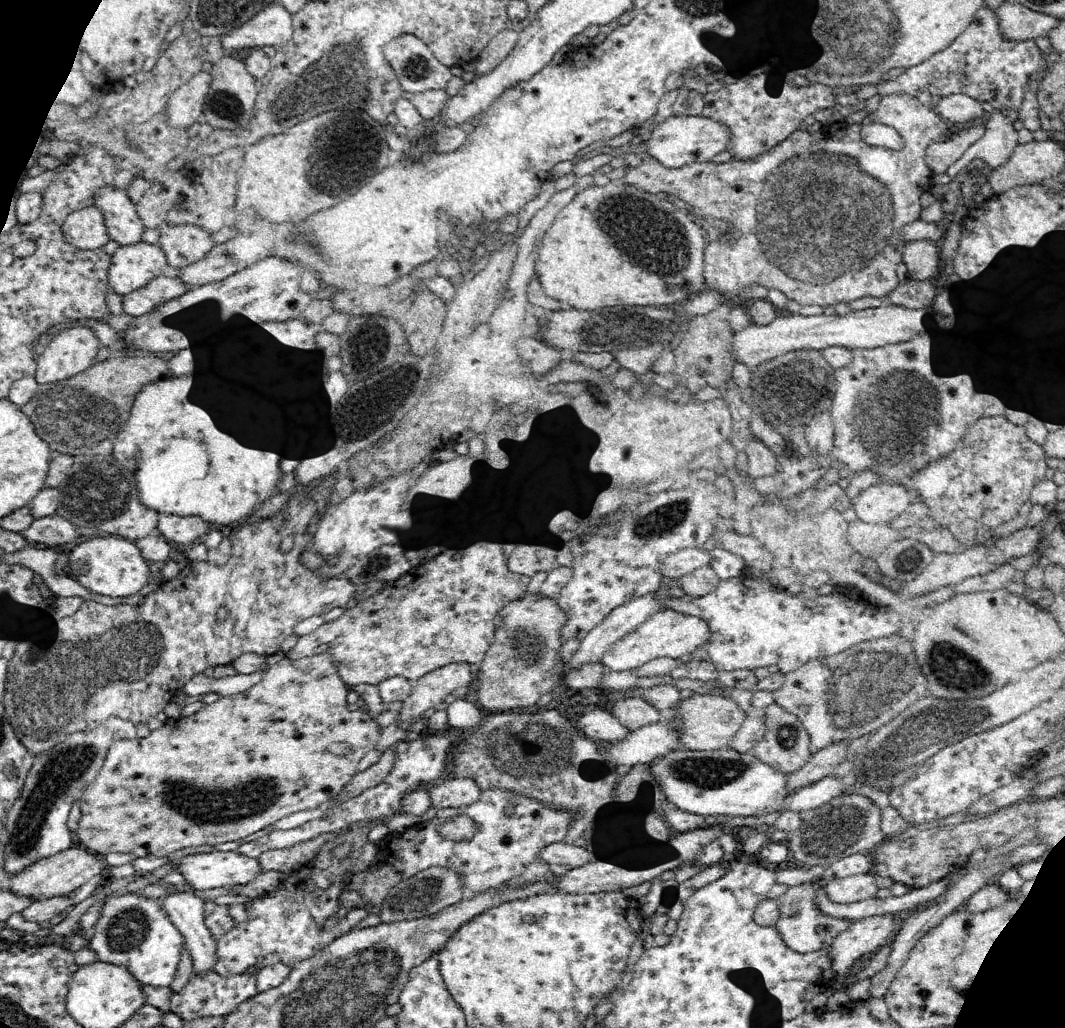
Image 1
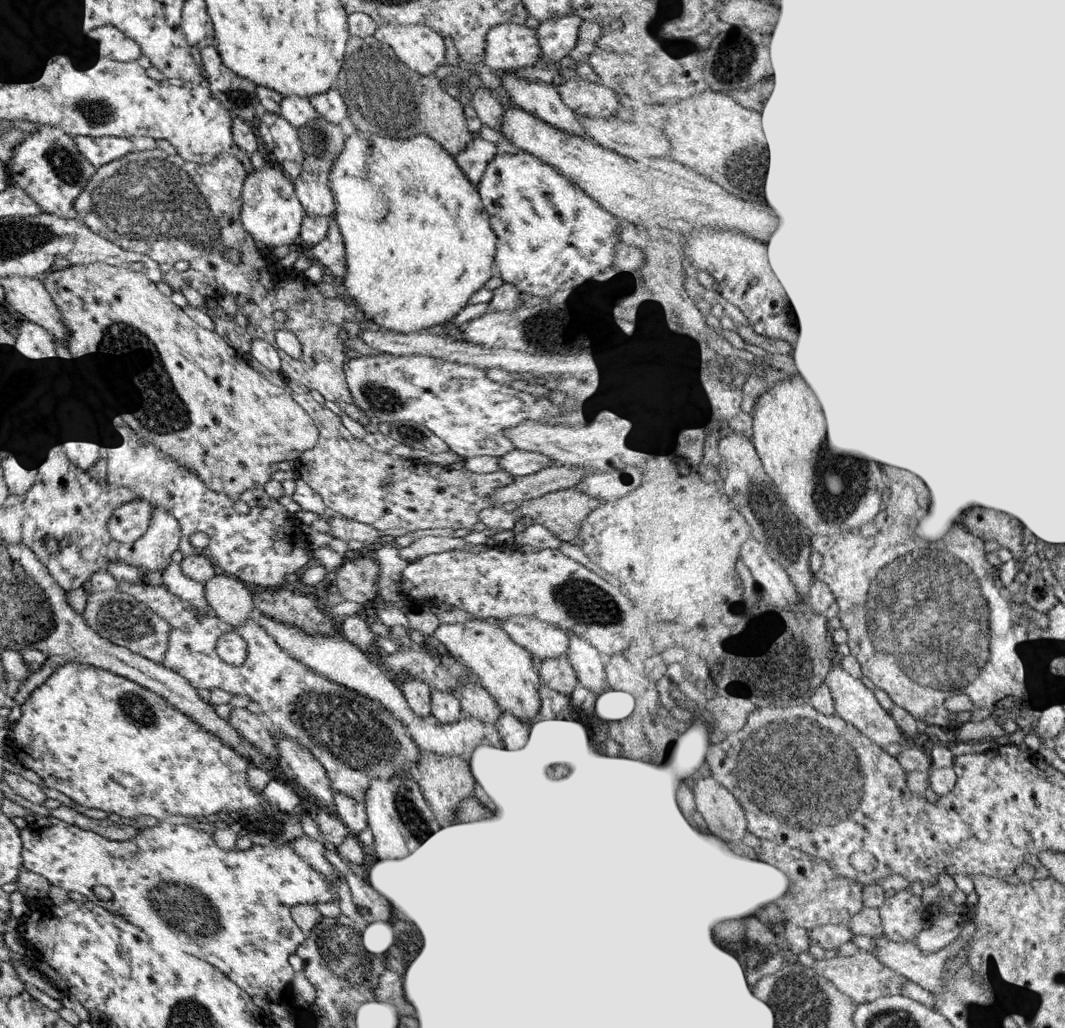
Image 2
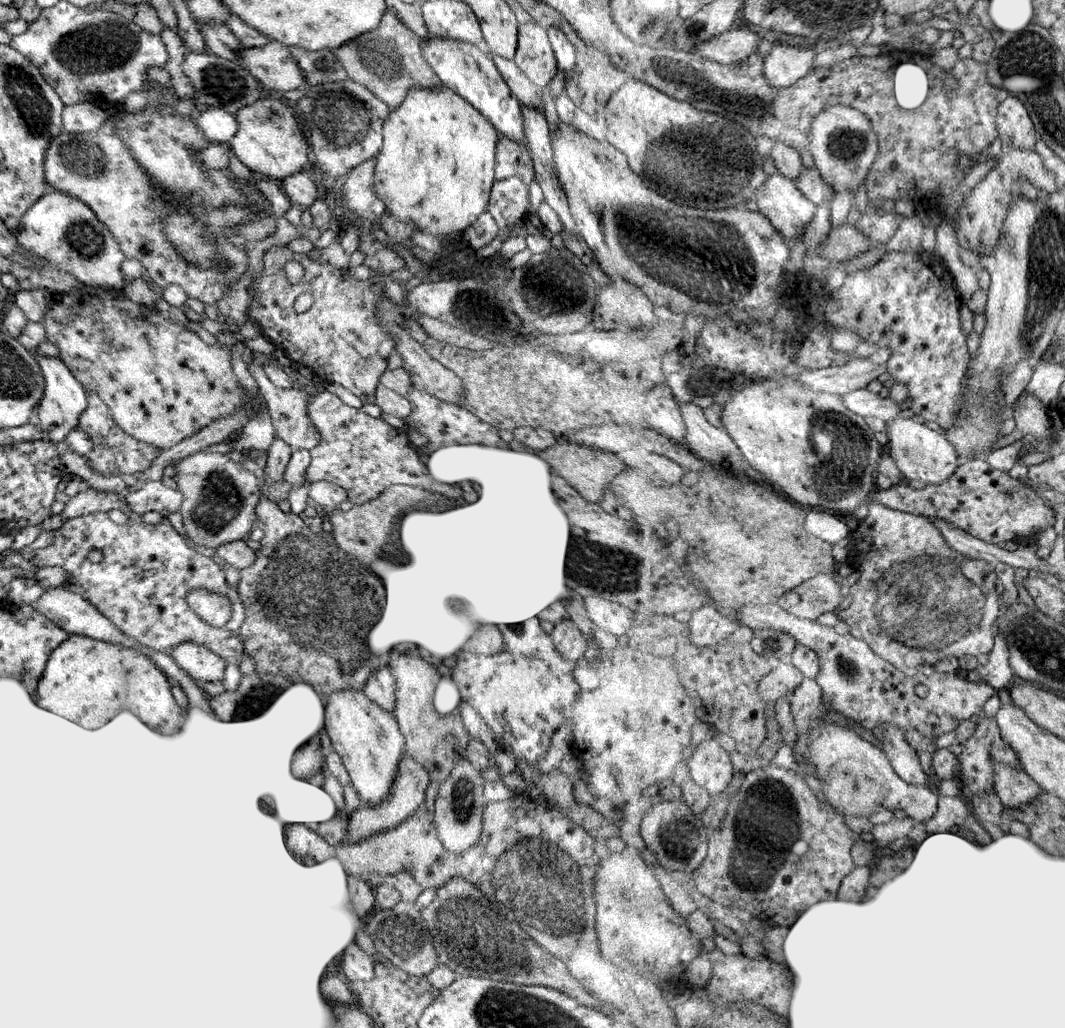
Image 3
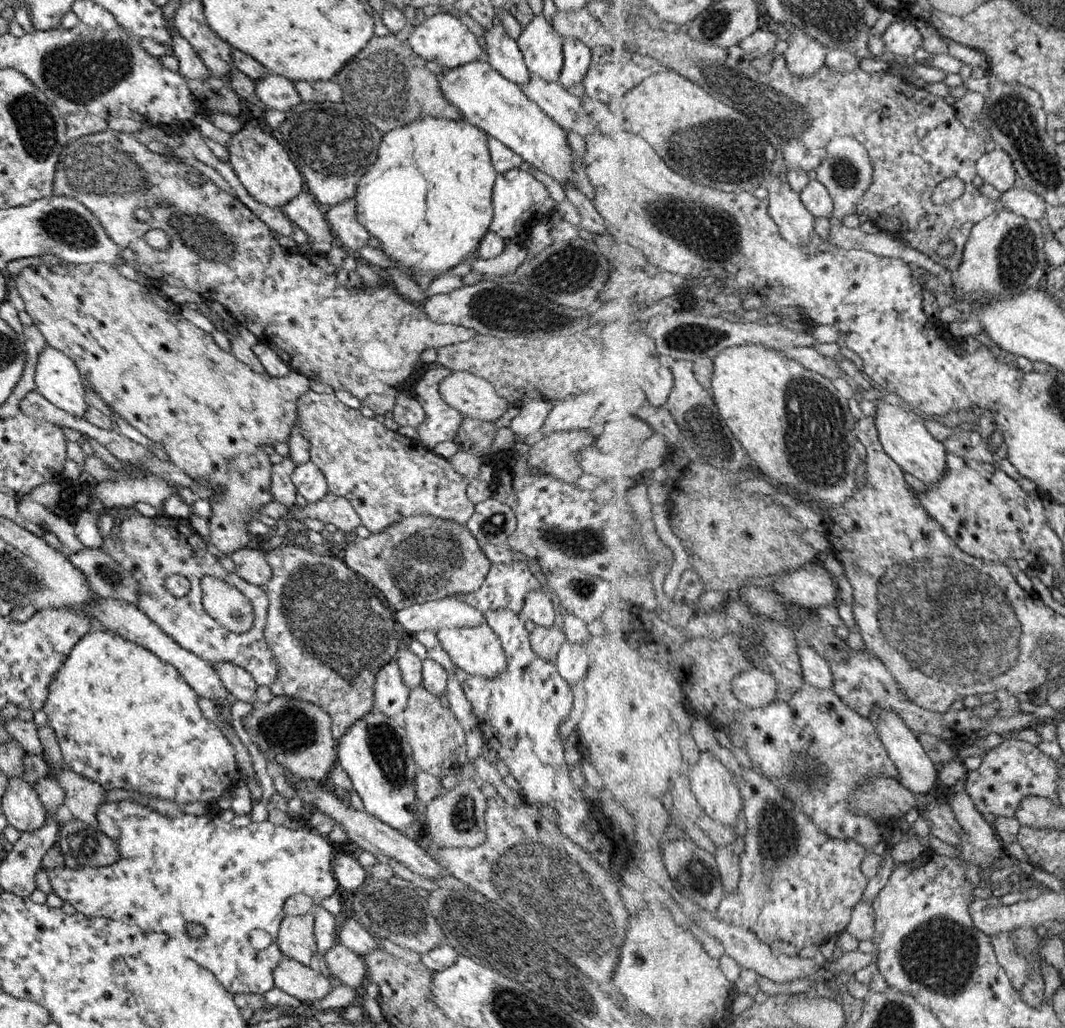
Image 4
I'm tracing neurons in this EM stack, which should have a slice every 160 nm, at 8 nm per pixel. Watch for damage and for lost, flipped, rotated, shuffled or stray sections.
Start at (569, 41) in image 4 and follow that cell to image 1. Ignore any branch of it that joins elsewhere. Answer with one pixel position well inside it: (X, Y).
(183, 246)

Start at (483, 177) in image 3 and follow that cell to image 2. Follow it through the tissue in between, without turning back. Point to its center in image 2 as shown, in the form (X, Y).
(413, 237)

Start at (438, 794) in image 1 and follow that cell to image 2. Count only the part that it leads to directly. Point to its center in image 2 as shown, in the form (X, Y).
(227, 597)

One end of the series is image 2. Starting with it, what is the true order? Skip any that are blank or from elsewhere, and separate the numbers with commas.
2, 1, 4, 3

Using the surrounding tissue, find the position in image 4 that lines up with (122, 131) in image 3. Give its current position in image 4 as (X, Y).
(124, 135)

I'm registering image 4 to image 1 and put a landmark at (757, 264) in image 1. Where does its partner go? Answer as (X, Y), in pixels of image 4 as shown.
(862, 575)

